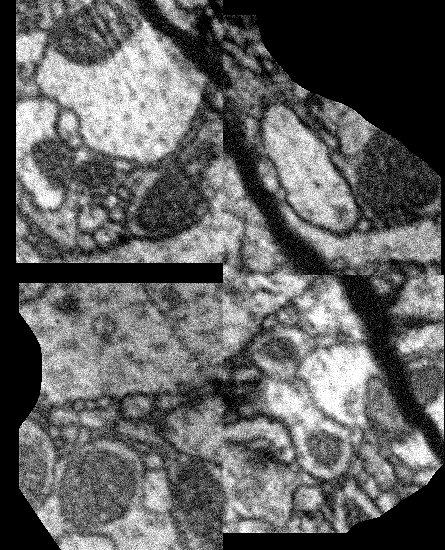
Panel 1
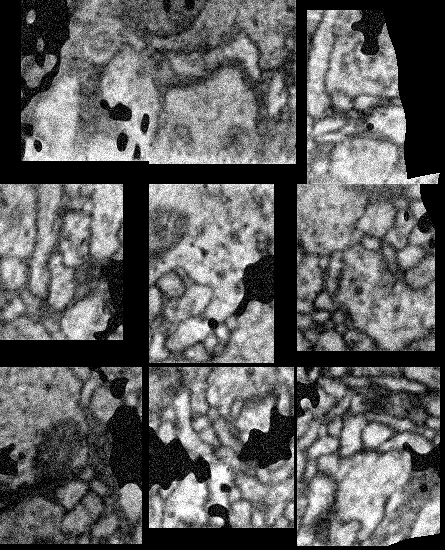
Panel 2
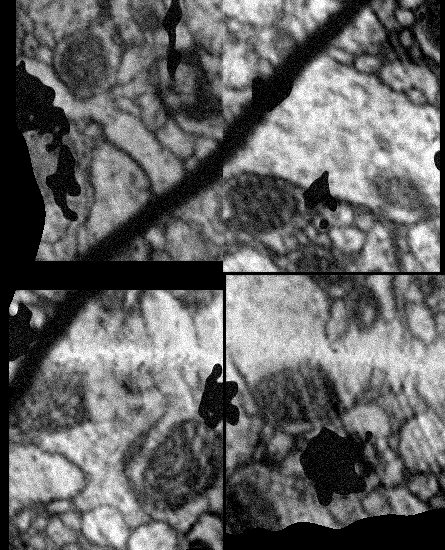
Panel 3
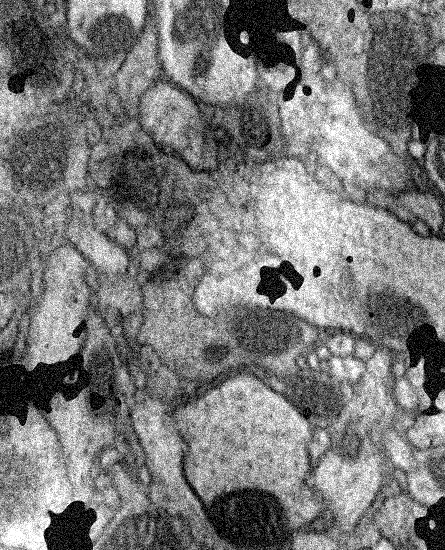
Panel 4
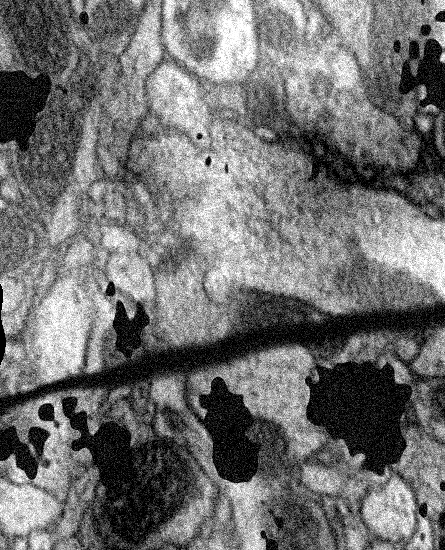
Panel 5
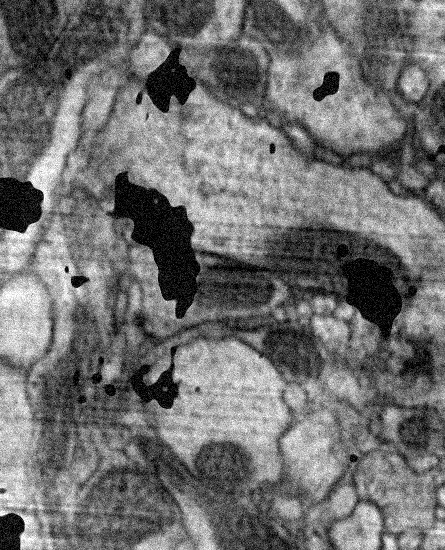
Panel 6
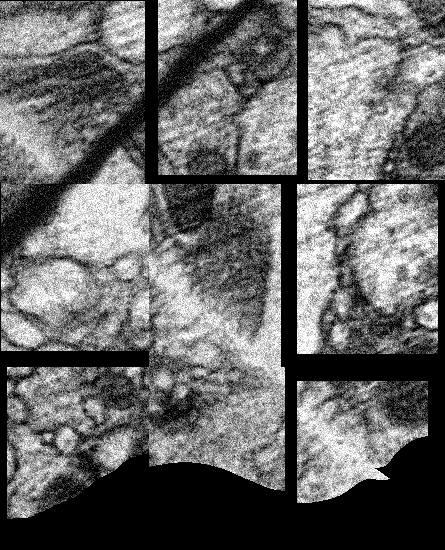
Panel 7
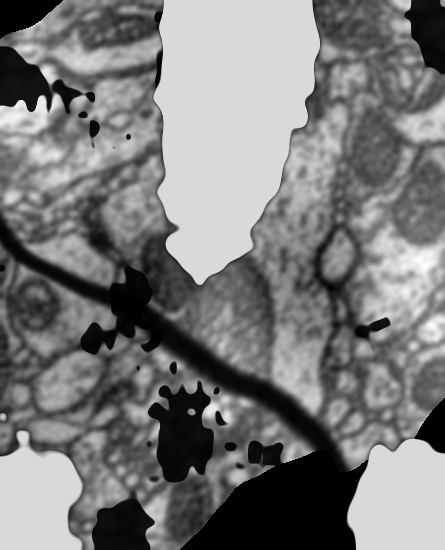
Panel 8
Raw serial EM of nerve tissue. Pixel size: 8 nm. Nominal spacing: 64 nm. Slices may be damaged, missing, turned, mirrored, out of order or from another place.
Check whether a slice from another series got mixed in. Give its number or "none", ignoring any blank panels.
2

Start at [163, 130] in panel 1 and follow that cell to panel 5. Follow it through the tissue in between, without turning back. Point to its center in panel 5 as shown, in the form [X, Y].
[252, 385]

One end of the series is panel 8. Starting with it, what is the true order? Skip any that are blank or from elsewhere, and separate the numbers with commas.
8, 7, 6, 5, 4, 3, 1

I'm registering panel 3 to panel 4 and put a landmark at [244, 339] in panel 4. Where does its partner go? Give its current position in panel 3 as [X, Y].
[237, 210]

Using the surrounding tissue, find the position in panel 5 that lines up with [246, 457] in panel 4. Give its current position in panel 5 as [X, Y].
[252, 387]

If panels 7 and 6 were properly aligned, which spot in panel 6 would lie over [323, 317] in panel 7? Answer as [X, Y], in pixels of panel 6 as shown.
[393, 192]

